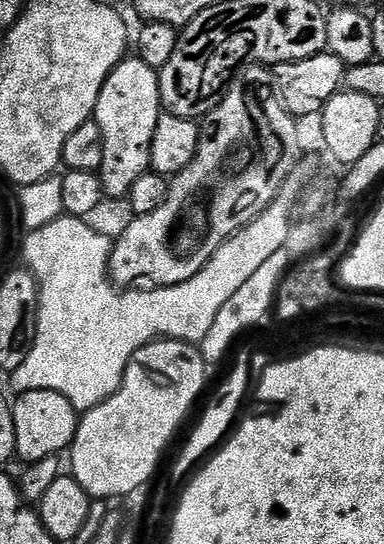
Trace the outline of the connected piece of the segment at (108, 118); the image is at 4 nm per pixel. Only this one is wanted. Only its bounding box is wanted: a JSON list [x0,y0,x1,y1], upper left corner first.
[92,58,163,197]

